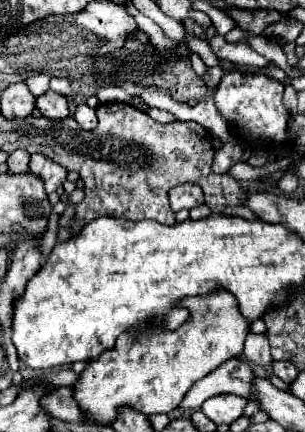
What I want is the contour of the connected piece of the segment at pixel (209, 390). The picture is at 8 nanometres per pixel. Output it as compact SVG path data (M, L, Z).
M228 359L218 369L208 373L204 379L194 383L194 387L186 393L178 409L200 409L200 405L212 397L222 393L232 393L240 397L250 397L252 393L252 371L250 367L240 359Z

